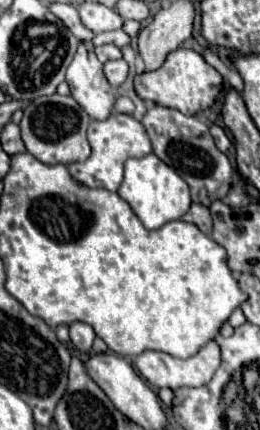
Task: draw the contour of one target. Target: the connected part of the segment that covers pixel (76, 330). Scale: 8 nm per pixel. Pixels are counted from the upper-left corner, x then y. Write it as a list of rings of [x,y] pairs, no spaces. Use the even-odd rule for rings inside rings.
[[[73,322],[69,324],[69,336],[71,336],[71,344],[83,352],[83,354],[89,354],[91,352],[91,344],[95,340],[95,332],[89,324],[85,322]]]

